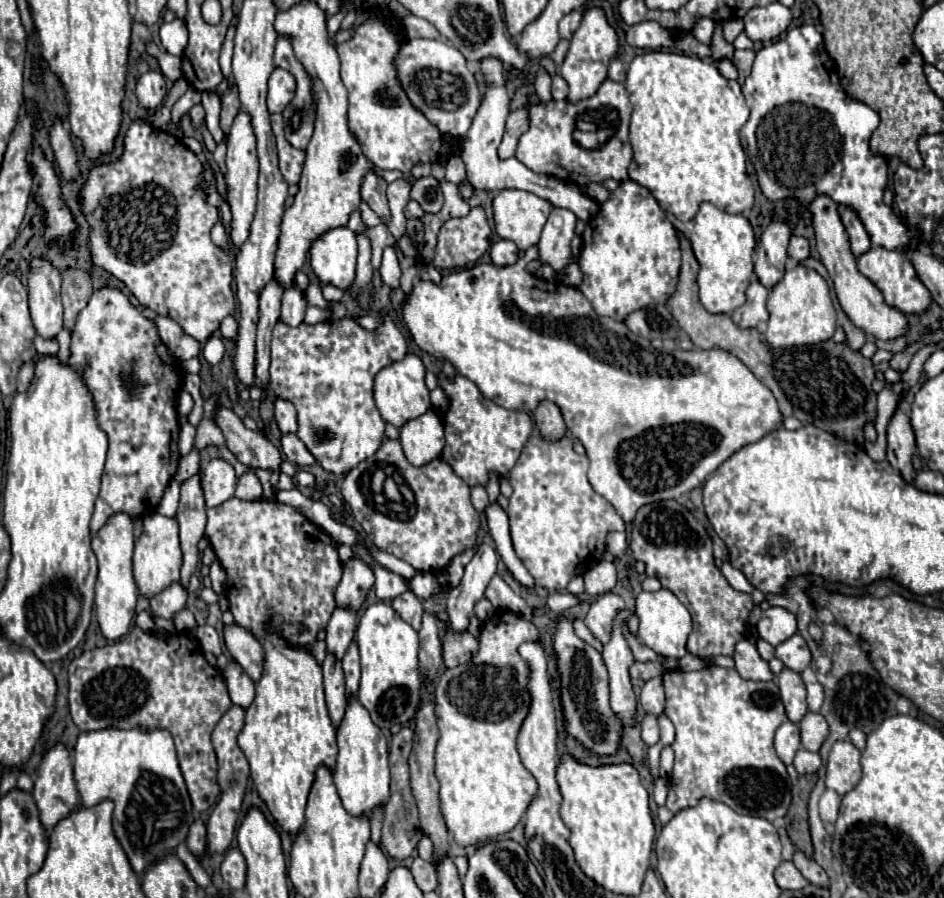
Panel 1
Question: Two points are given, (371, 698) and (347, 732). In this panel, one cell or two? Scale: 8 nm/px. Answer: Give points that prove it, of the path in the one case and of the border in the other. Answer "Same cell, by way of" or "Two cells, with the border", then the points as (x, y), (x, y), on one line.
Two cells, with the border (357, 694), (362, 706), (370, 712), (374, 724), (385, 731)

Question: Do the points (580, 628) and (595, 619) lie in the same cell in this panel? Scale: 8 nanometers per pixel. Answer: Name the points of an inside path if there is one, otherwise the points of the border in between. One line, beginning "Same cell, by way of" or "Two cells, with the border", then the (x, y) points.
Two cells, with the border (584, 621), (584, 624), (586, 624), (588, 630), (590, 630), (590, 632), (592, 633), (592, 636), (594, 636), (596, 640), (599, 640), (603, 645)

